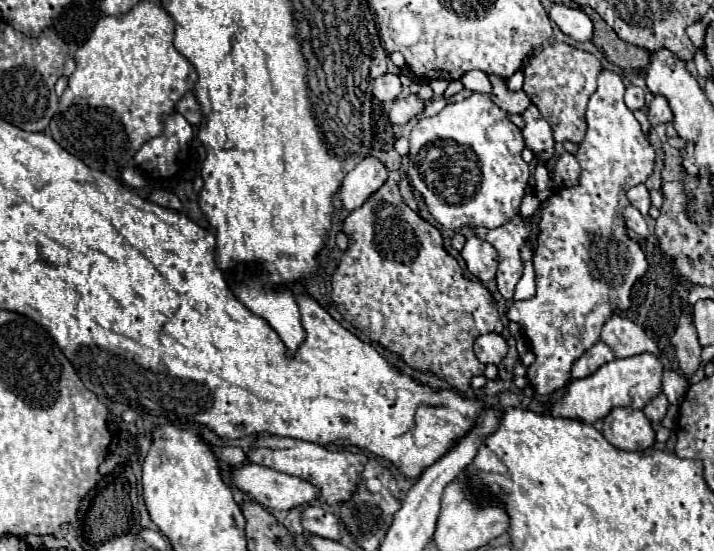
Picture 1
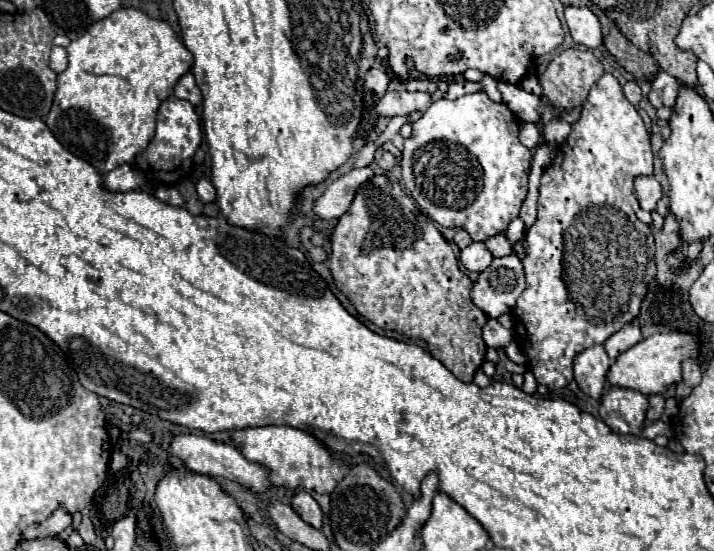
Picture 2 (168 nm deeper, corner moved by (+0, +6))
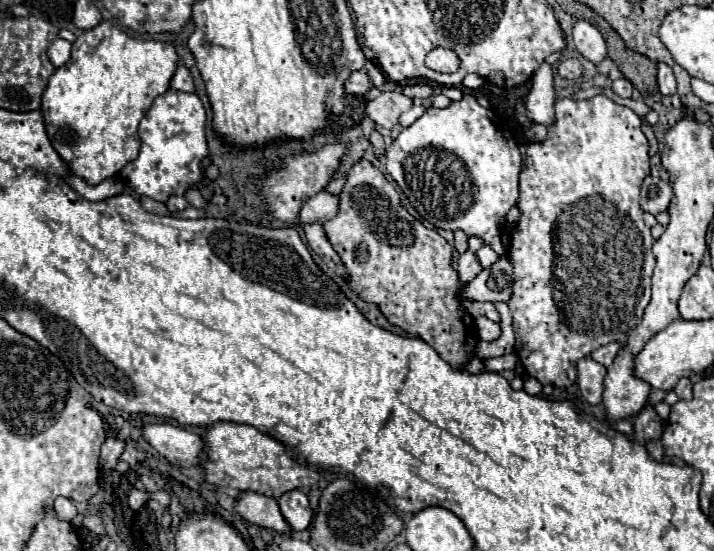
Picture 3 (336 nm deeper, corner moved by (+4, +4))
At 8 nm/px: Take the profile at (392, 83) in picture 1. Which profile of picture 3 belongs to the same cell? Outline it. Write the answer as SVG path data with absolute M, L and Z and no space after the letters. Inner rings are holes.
M352 72L344 82L346 94L364 94L370 88L370 78L364 72Z

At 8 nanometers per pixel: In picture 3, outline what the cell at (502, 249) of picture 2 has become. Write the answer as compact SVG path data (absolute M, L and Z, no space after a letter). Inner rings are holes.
M486 244L480 250L476 250L476 258L478 258L478 262L480 262L482 268L490 268L498 260L496 252L490 246L486 246Z

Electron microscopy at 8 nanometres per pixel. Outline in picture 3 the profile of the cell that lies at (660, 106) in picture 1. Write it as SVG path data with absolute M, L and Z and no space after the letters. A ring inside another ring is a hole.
M658 64L658 88L662 96L670 96L676 94L676 78L672 74L672 68L666 64Z

